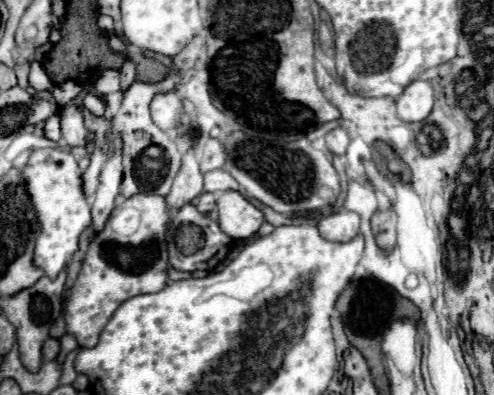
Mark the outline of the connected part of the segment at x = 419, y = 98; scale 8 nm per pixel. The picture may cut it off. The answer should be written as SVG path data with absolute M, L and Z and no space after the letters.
M416 79L396 99L398 117L402 121L424 121L432 111L432 103L434 103L432 85L428 81Z

